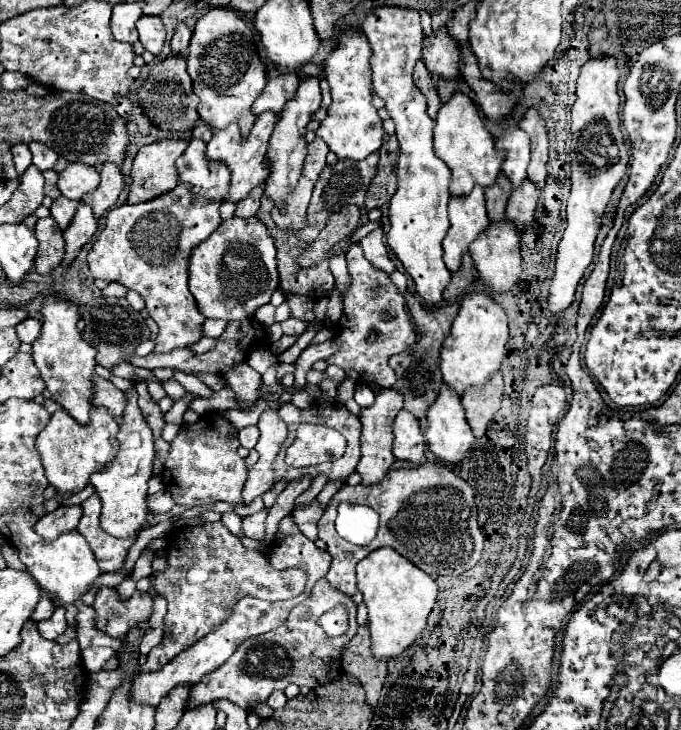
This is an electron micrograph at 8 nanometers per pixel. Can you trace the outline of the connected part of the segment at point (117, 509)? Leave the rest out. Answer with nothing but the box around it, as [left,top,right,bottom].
[91,390,155,540]

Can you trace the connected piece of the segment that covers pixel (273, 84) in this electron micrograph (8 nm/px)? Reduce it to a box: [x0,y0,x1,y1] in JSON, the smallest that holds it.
[251,76,297,116]

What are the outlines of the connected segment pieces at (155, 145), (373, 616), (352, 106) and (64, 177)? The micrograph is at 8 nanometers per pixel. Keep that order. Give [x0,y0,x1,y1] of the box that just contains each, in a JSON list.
[[129,138,187,204],[357,548,437,660],[315,30,383,160],[59,164,99,200]]

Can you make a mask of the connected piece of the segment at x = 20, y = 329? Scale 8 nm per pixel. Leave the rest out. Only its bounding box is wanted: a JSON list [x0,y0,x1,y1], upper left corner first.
[15,318,43,342]

